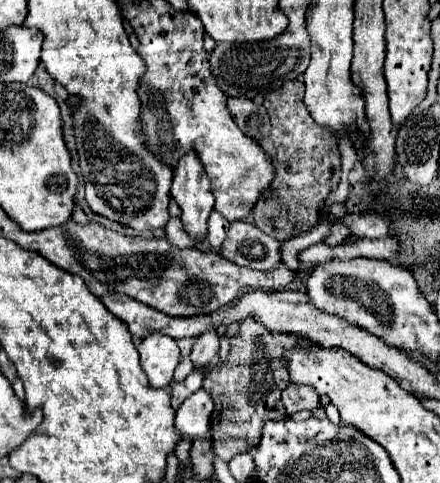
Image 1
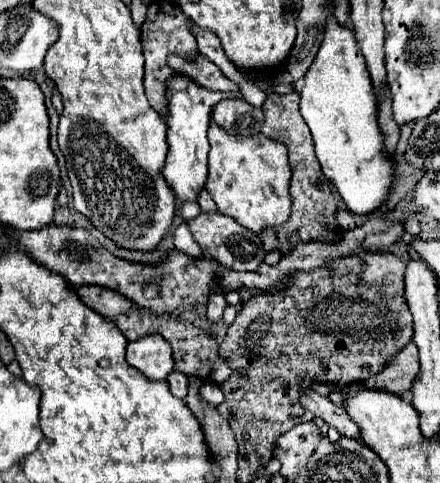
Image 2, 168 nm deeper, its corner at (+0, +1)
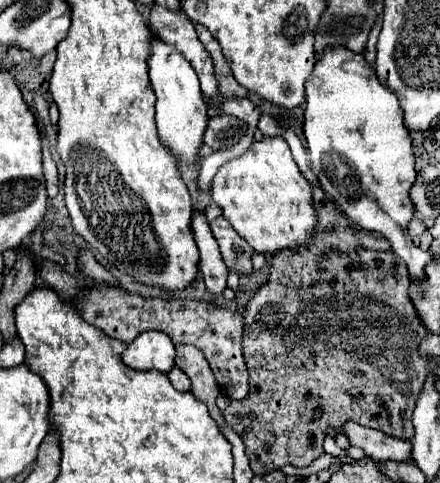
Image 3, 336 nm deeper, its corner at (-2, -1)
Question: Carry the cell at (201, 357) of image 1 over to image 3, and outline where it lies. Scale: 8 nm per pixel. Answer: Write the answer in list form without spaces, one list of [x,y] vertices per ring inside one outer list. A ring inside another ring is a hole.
[[[202,212],[194,214],[192,232],[194,232],[194,240],[196,240],[198,250],[200,250],[200,272],[204,276],[206,290],[214,296],[222,296],[222,292],[226,290],[228,268],[222,262],[218,244],[214,240],[210,226],[208,226],[208,220],[204,218]]]

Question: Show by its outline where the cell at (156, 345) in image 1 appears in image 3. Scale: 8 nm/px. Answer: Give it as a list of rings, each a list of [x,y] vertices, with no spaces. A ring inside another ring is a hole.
[[[148,330],[140,334],[122,354],[122,362],[134,370],[158,370],[168,374],[174,366],[174,344],[168,334]]]

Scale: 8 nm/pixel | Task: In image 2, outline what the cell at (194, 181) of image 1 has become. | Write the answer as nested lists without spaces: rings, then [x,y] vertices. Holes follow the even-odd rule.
[[[174,72],[170,82],[166,82],[166,98],[168,98],[168,156],[164,164],[164,178],[170,188],[176,192],[180,200],[196,200],[198,192],[204,188],[208,178],[208,126],[210,126],[210,112],[212,108],[226,98],[222,92],[212,92],[202,88],[192,76],[184,72]]]

